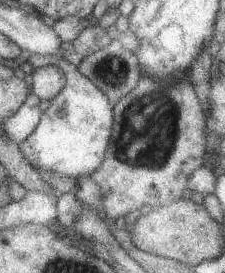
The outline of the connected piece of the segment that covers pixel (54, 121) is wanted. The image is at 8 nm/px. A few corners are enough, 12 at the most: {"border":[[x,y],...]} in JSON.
{"border":[[79,68],[21,146],[37,168],[92,175],[108,158],[115,105]]}

